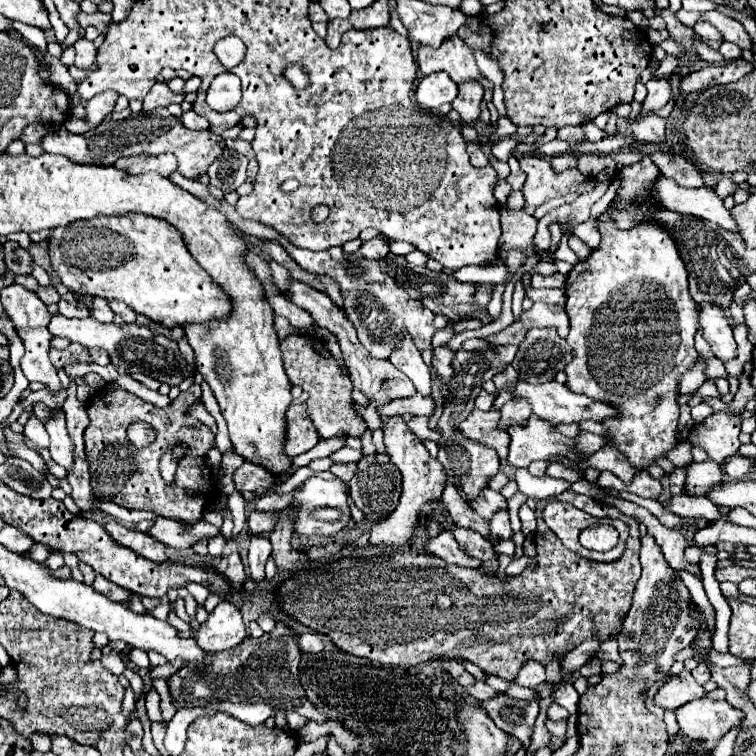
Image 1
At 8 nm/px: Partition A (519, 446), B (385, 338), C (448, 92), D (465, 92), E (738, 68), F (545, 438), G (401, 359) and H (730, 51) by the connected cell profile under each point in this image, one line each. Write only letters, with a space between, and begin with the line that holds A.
A F
B
C
D
E
G
H

